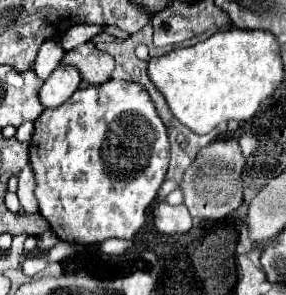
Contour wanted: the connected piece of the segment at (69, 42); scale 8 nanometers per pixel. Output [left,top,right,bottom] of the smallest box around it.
[61,25,103,51]

